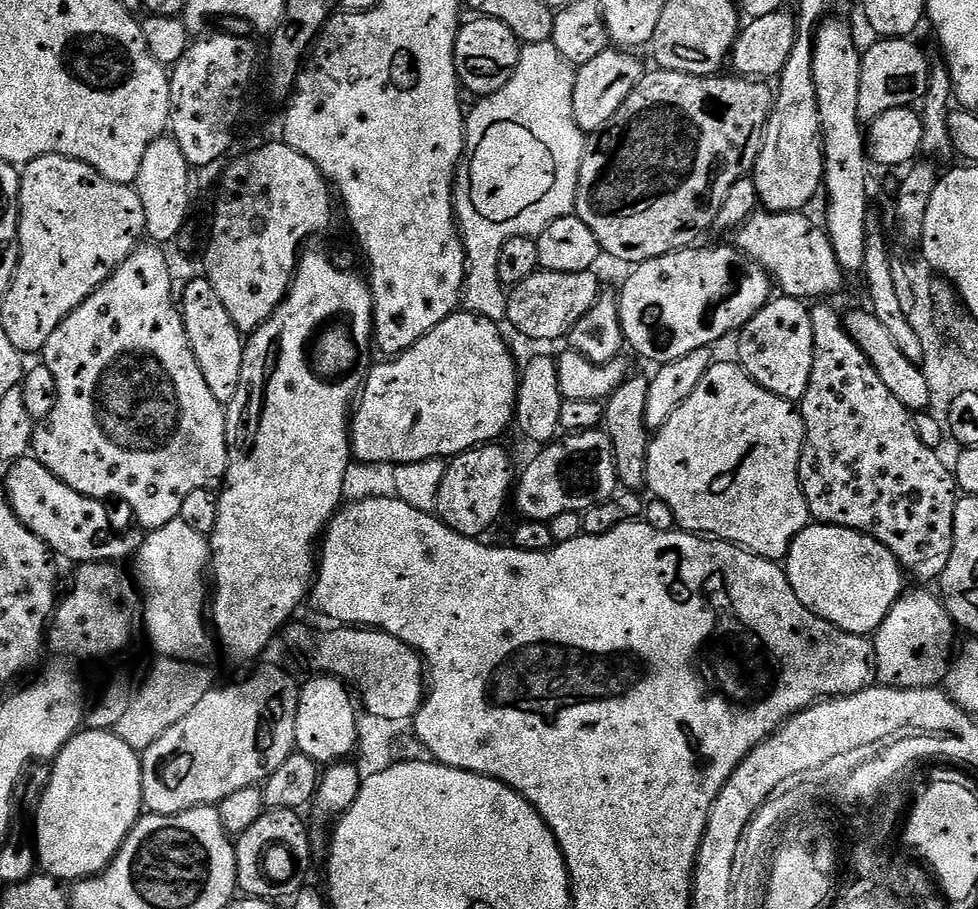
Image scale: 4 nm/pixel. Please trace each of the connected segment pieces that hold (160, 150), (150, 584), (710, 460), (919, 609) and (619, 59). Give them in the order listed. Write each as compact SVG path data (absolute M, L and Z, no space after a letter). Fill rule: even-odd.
M171 138L155 140L142 158L142 167L138 169L134 187L138 198L142 198L142 210L146 210L144 231L147 239L157 245L168 246L172 239L173 243L185 231L188 207L192 204L188 172L190 173L190 165L186 162L186 154L182 154L178 142Z
M174 519L166 522L166 526L149 531L144 541L139 541L138 547L134 552L134 561L136 560L136 572L134 571L134 580L142 593L142 620L144 616L144 628L148 631L148 640L157 648L160 656L168 656L171 660L187 660L189 662L200 662L208 652L208 632L204 629L204 620L206 624L206 605L210 600L210 540L209 537L198 534L198 530L193 530L186 526L186 522Z
M713 362L702 374L702 382L694 389L694 394L666 418L666 422L660 428L655 429L648 445L648 478L647 491L652 491L666 507L672 511L672 516L677 520L679 527L685 532L703 534L708 538L726 540L729 544L739 544L741 548L748 549L755 556L761 556L767 560L783 561L788 555L794 538L810 523L808 503L804 497L804 488L800 484L800 459L804 453L804 419L800 417L799 407L793 401L783 400L770 390L766 390L758 382L754 382L751 376L740 367L739 363L720 364Z
M905 591L894 602L894 606L890 610L890 614L886 614L886 618L880 624L880 629L874 634L874 643L876 645L876 678L877 681L885 688L935 688L943 685L948 679L948 670L954 659L954 647L952 643L956 640L958 629L952 622L952 615L946 610L943 599L939 595L931 596L928 592L911 592Z
M608 47L598 58L590 58L590 62L576 68L576 85L574 86L574 122L586 134L595 134L606 127L610 118L630 98L630 94L638 86L638 82L646 75L646 67L639 60L639 55L628 50L617 50Z

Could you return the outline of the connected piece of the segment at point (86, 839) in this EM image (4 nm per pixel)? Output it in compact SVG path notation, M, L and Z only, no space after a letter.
M81 730L65 742L55 760L51 761L50 768L52 773L48 776L48 785L36 808L36 859L47 875L61 881L87 880L89 876L103 872L112 863L122 842L142 815L144 799L140 756L137 749L126 746L126 742L122 742L115 731Z

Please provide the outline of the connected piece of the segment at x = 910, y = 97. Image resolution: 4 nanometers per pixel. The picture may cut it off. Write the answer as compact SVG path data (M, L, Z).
M880 38L863 49L862 82L858 86L858 114L861 121L877 120L886 110L906 108L923 101L932 77L932 64L928 56L908 38Z

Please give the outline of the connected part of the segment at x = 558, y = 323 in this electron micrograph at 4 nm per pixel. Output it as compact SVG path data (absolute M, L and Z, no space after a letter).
M537 270L526 282L508 292L507 323L513 324L526 339L562 339L596 305L602 295L595 271L562 274Z

